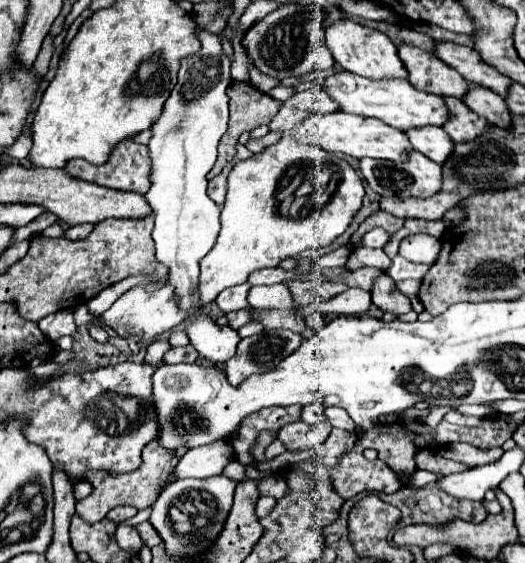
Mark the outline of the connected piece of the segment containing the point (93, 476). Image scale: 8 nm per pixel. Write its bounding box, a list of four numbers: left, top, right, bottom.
[77,441,179,523]

